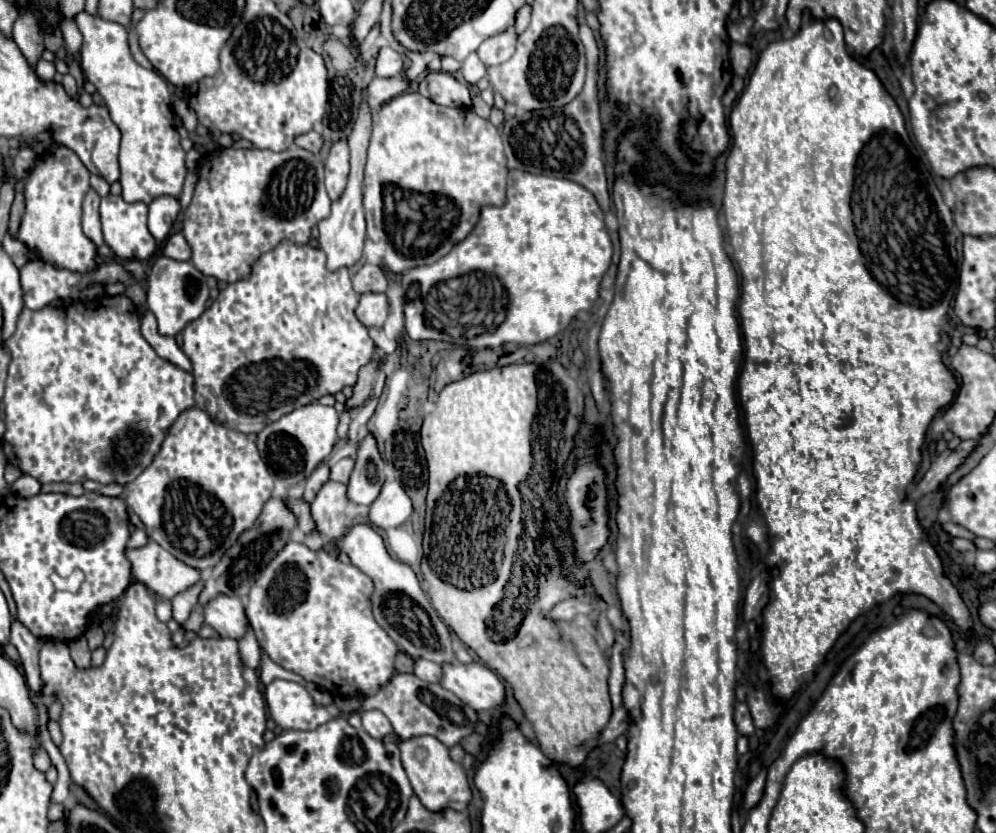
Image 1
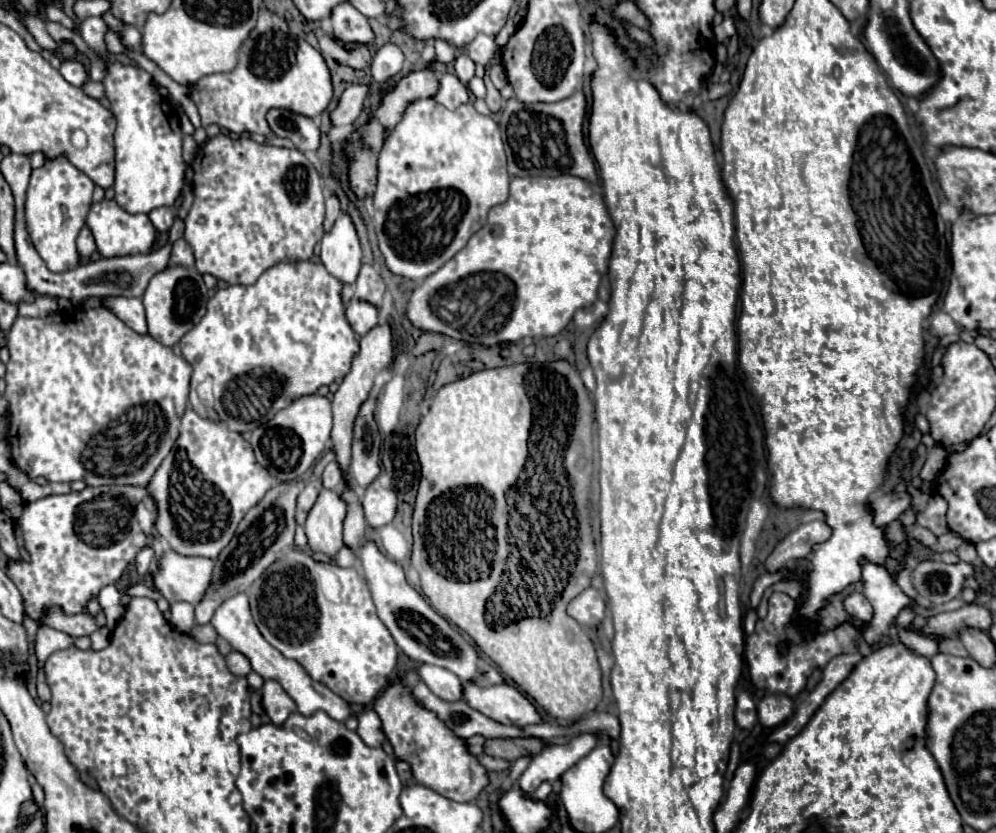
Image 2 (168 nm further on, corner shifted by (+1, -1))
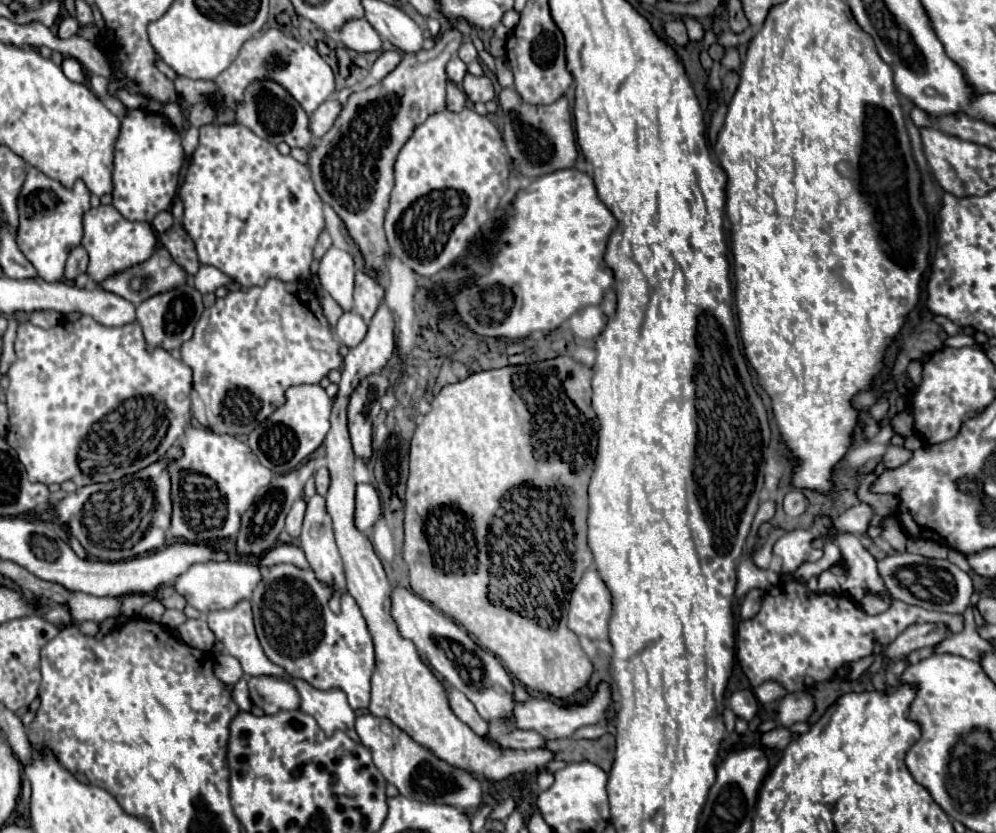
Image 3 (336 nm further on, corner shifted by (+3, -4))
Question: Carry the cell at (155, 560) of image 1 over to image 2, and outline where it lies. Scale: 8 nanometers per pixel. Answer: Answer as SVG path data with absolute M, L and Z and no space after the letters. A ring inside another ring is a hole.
M173 550L159 558L159 568L151 572L153 586L169 604L179 600L199 602L213 572L213 560L199 556L181 556Z

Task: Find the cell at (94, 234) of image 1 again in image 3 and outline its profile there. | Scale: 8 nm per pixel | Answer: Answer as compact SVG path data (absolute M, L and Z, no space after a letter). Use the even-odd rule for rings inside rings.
M75 247L71 253L69 253L69 259L67 259L67 265L65 265L65 279L73 281L77 275L85 273L87 269L87 251L83 247Z

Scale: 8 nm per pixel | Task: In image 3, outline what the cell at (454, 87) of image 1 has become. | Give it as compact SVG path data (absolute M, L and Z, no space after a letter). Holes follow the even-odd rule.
M447 83L447 109L449 111L461 111L465 107L465 101L467 101L467 95L465 91L455 85L455 83Z

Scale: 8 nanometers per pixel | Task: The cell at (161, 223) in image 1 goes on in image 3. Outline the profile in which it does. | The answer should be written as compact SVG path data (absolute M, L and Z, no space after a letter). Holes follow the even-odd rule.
M163 211L163 213L159 213L159 215L153 219L153 227L155 227L157 233L167 231L171 225L173 225L173 215L171 215L169 211Z

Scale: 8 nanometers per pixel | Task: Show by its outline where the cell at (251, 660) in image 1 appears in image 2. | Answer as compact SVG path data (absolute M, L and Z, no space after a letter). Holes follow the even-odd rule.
M231 652L227 656L227 666L235 676L247 676L251 672L251 662L247 660L247 656L243 656L241 652Z

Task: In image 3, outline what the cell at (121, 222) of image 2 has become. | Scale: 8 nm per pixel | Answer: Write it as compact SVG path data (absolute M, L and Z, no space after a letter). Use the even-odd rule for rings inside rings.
M99 205L97 209L89 209L85 213L83 223L85 223L85 235L81 245L89 255L87 275L91 277L93 283L101 283L101 279L115 275L117 271L125 271L125 267L143 263L155 251L157 235L153 227L145 221L125 219L113 205Z

